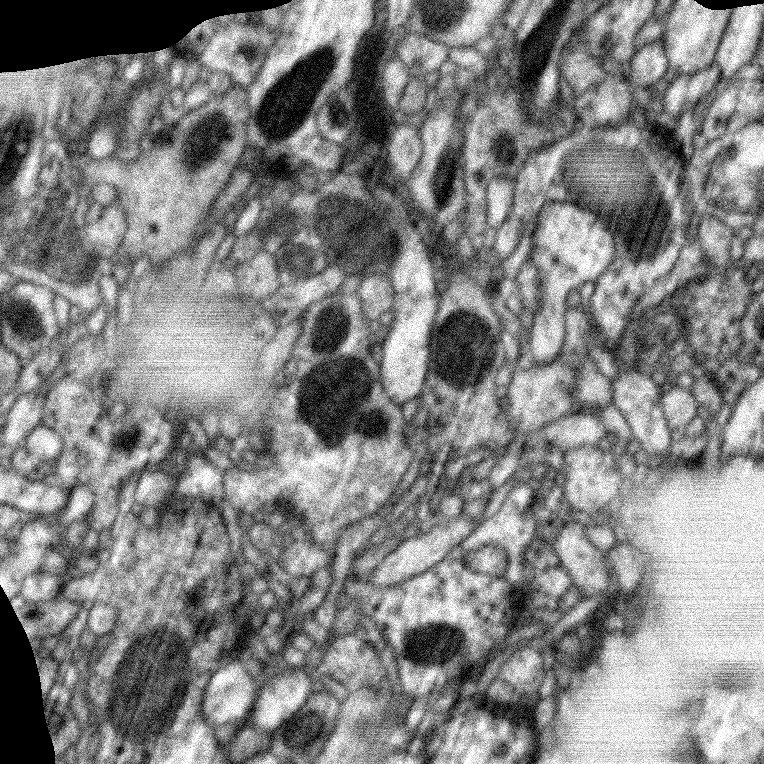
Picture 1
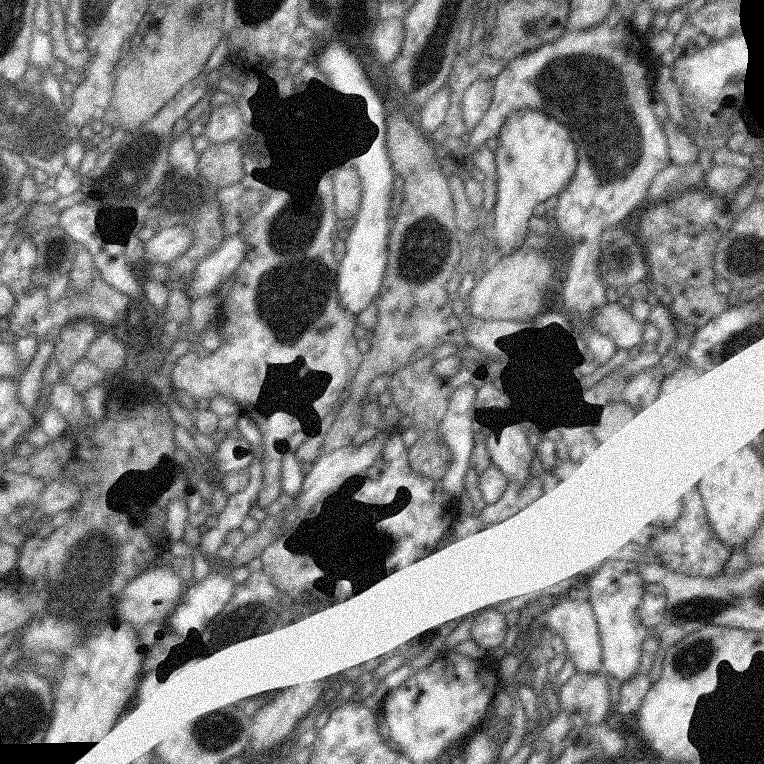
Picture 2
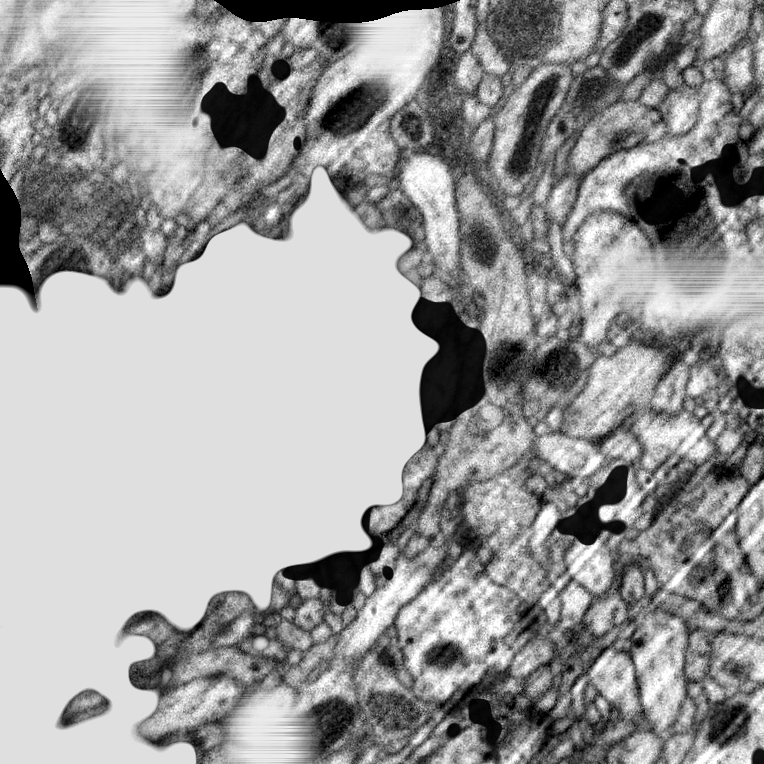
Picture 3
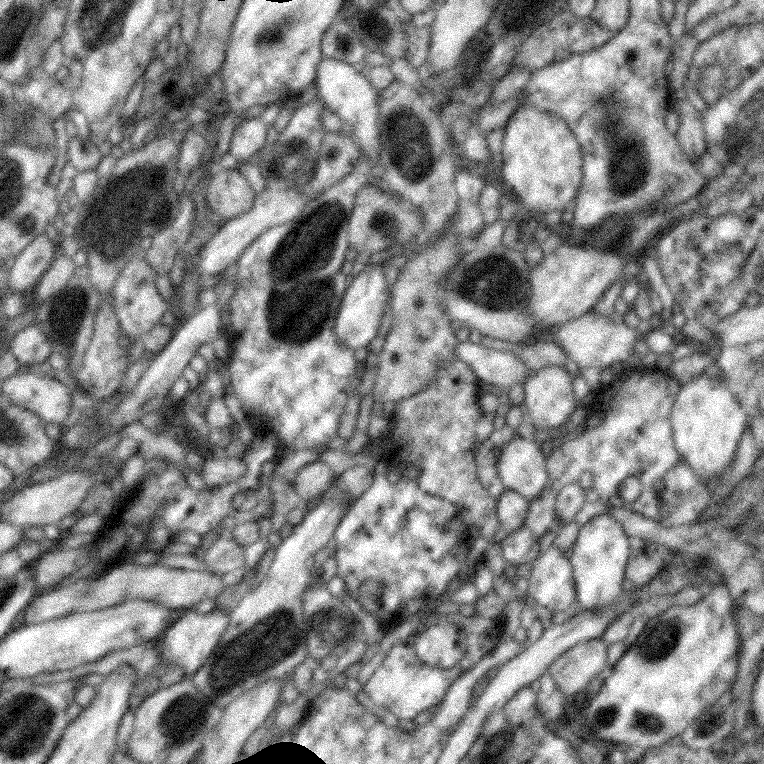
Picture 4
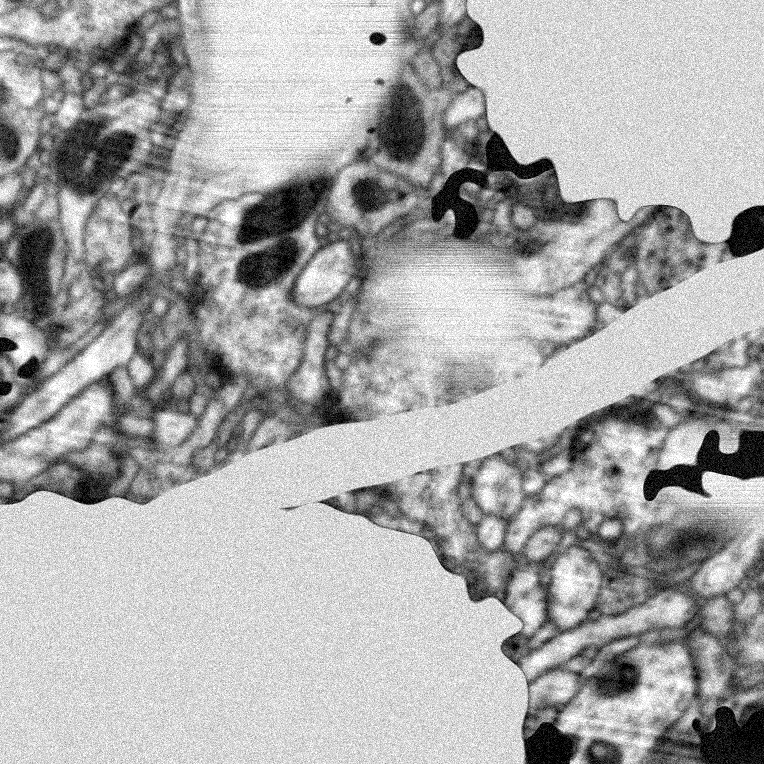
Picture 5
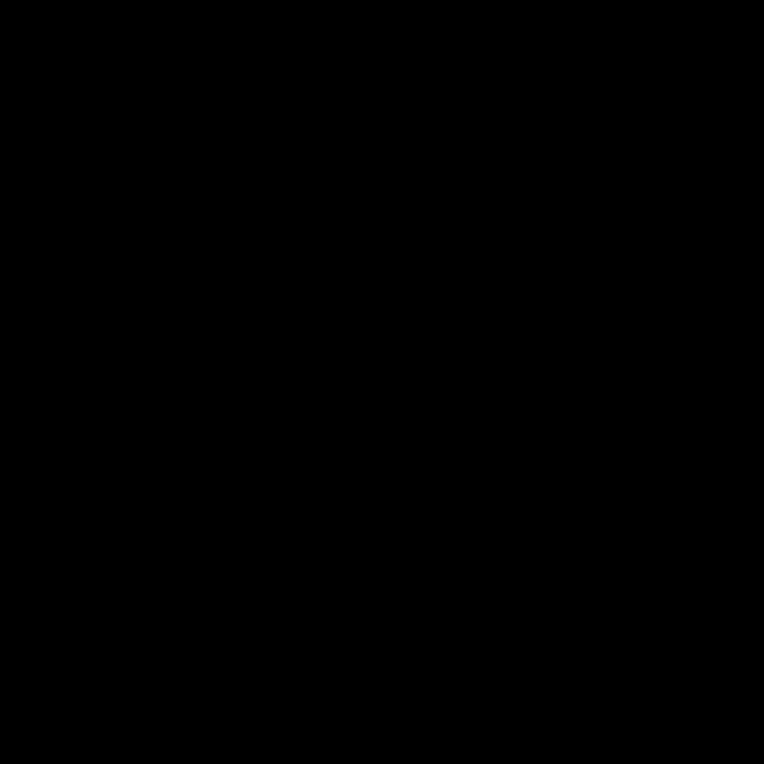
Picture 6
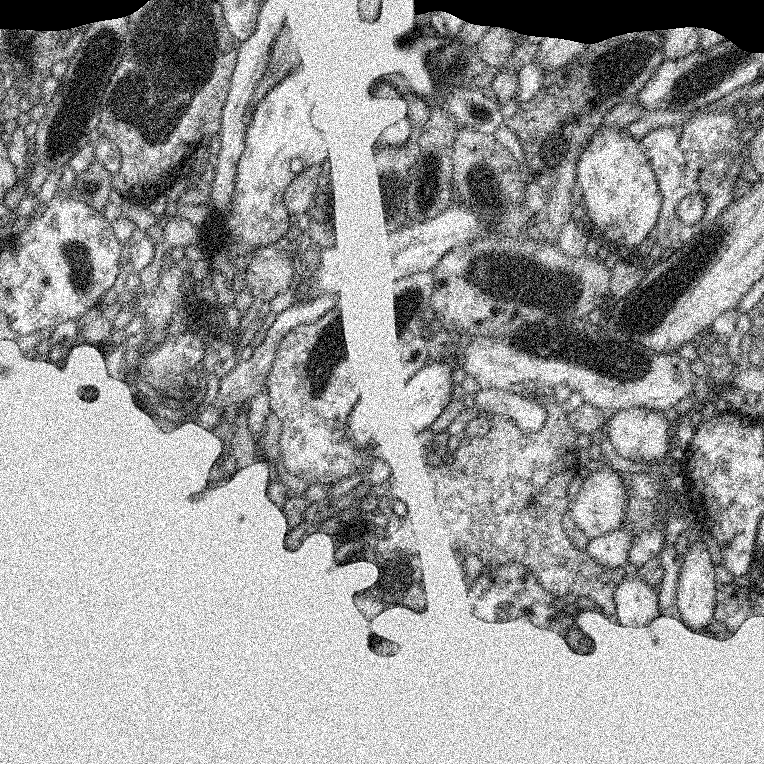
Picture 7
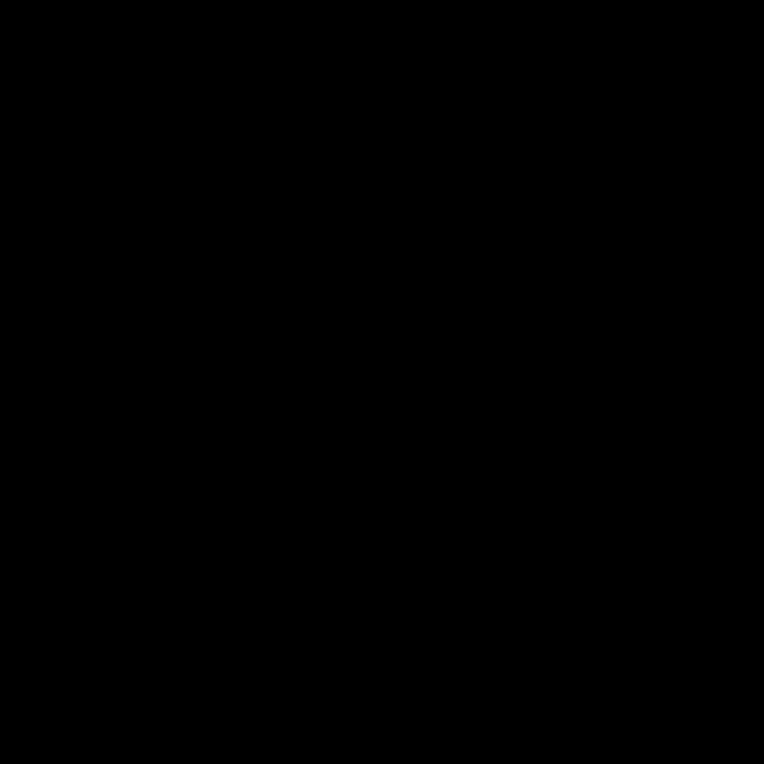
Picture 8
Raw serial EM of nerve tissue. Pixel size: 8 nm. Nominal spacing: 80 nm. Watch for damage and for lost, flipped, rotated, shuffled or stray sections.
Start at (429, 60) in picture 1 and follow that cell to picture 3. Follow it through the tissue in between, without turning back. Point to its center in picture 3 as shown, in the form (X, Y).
(493, 63)

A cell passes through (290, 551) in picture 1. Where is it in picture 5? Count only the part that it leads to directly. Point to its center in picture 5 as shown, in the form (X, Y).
(168, 429)

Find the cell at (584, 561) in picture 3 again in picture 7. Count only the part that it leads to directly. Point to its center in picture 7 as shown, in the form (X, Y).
(598, 509)

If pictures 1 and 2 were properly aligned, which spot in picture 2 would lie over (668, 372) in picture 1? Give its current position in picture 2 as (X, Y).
(626, 298)

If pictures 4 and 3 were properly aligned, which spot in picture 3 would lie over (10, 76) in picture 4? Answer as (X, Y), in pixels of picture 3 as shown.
(79, 155)

